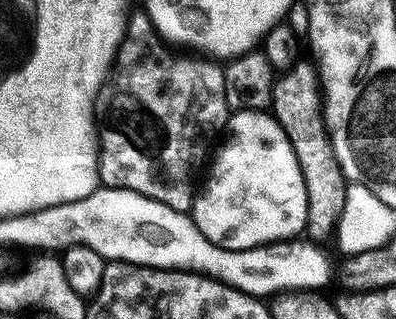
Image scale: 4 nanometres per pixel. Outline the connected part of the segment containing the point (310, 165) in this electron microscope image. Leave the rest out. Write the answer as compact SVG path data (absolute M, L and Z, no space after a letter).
M298 60L284 71L273 83L273 104L271 113L277 123L283 128L295 156L299 160L299 168L303 172L303 180L307 188L307 220L305 230L308 237L313 240L325 240L336 231L339 220L343 216L345 203L345 188L347 179L345 173L339 168L339 160L333 151L333 141L329 139L329 127L325 125L325 107L323 105L323 91L321 76L316 65L313 66L304 60Z

